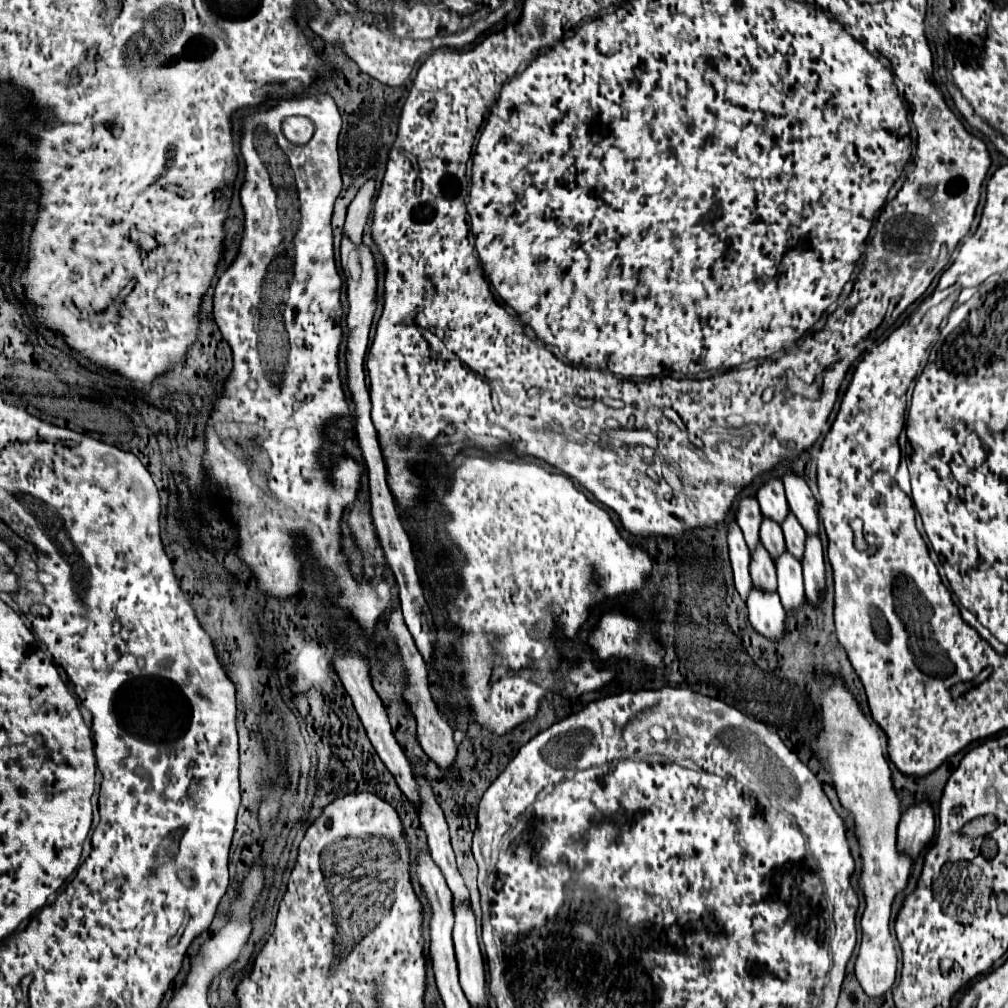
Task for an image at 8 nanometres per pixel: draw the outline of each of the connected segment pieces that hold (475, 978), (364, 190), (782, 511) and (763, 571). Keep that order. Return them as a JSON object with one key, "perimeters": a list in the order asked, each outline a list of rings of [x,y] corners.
{"perimeters":[[[[453,905],[455,927],[453,927],[453,945],[455,959],[459,965],[459,981],[465,997],[471,1005],[487,1007],[487,989],[485,989],[485,967],[483,955],[477,943],[477,925],[473,907],[465,909],[465,905]]],[[[369,179],[359,189],[359,193],[355,195],[355,199],[351,201],[351,205],[347,209],[343,237],[349,237],[349,241],[353,241],[355,245],[361,245],[361,235],[363,235],[363,229],[367,225],[367,217],[371,215],[373,197],[375,197],[375,181]]],[[[769,477],[763,481],[763,485],[757,491],[757,501],[761,505],[761,513],[777,523],[781,523],[789,513],[783,483],[777,477]]],[[[757,543],[757,549],[751,551],[751,579],[753,585],[757,585],[759,589],[765,591],[775,591],[777,589],[777,579],[775,579],[775,569],[773,569],[773,559],[769,557],[769,553],[765,551],[763,543]]]]}

